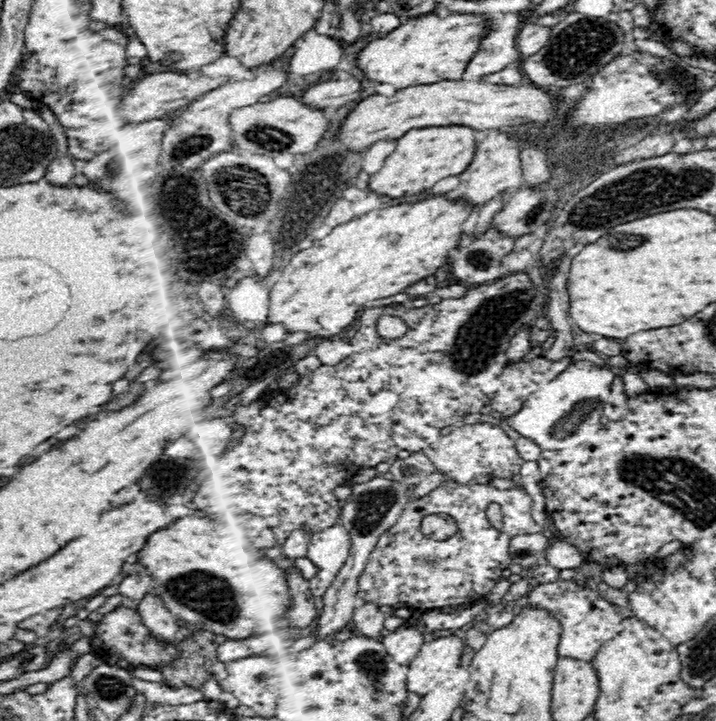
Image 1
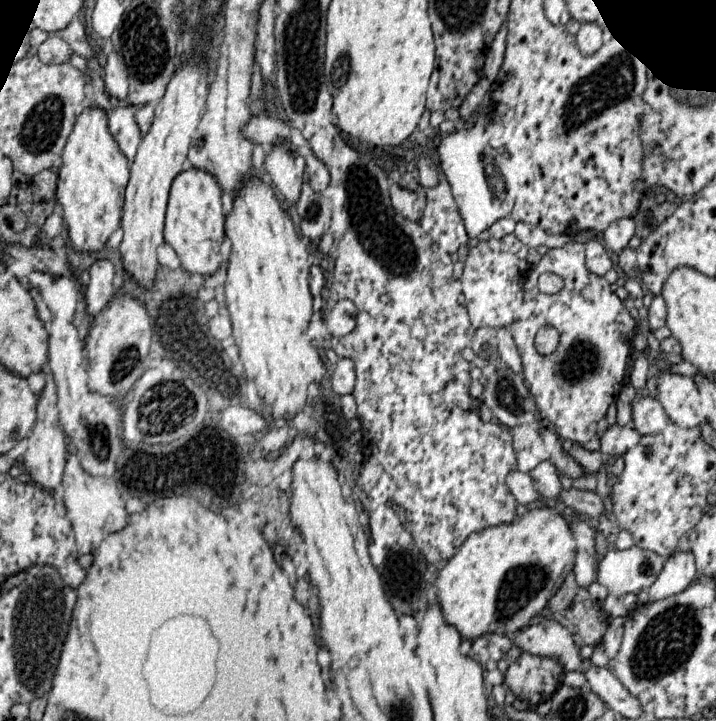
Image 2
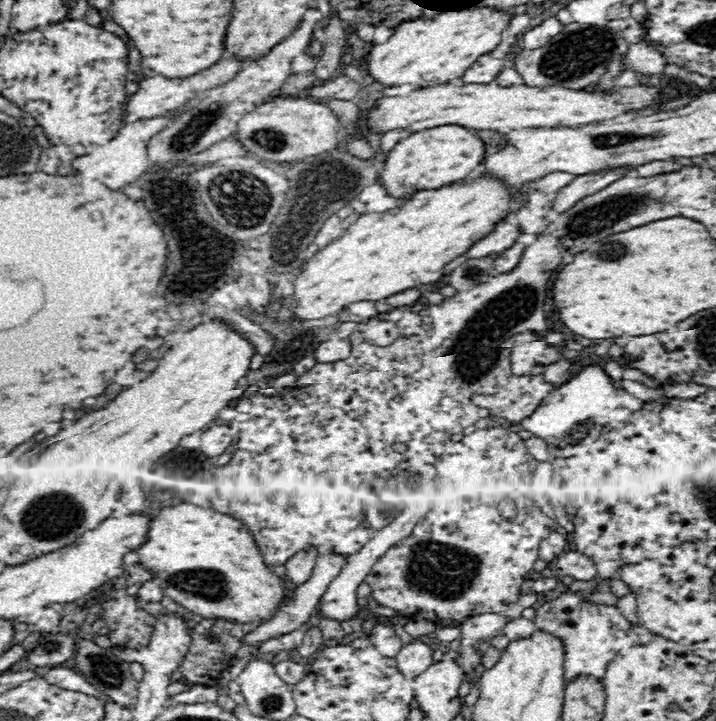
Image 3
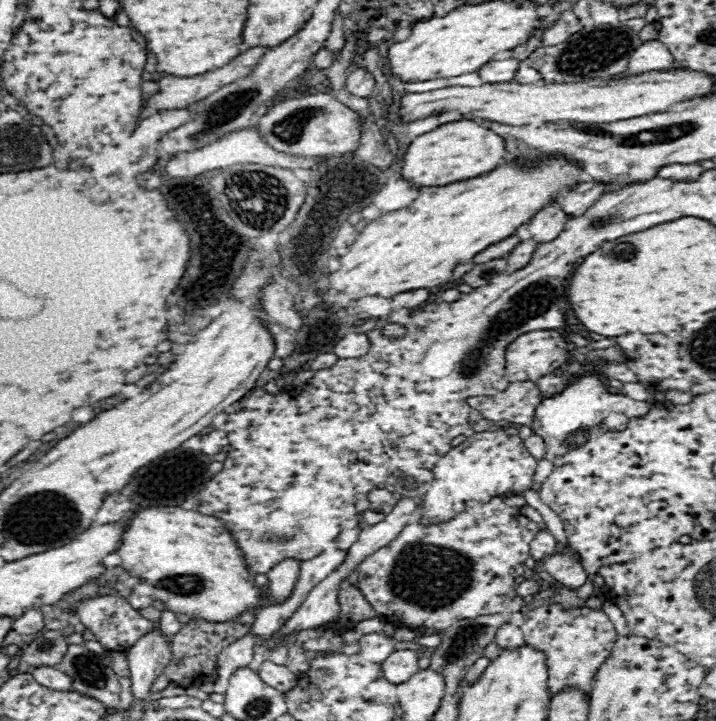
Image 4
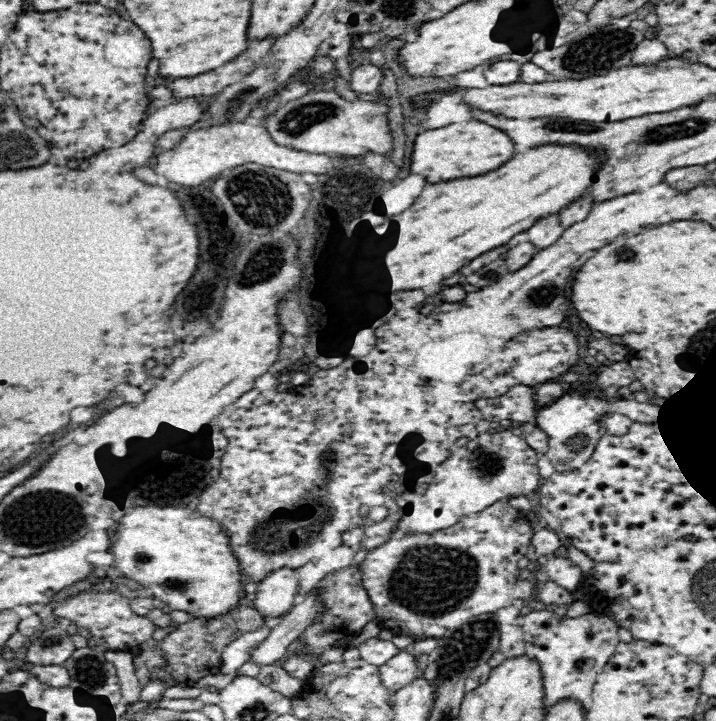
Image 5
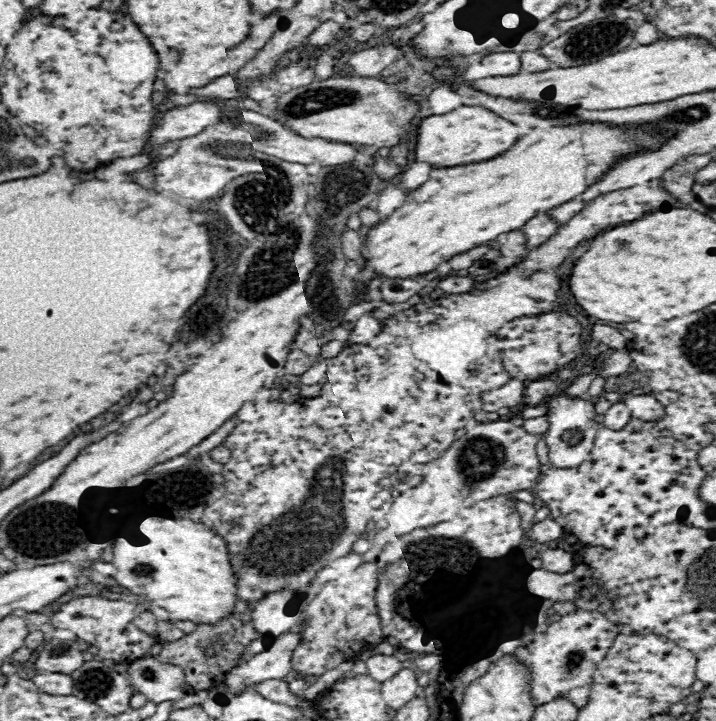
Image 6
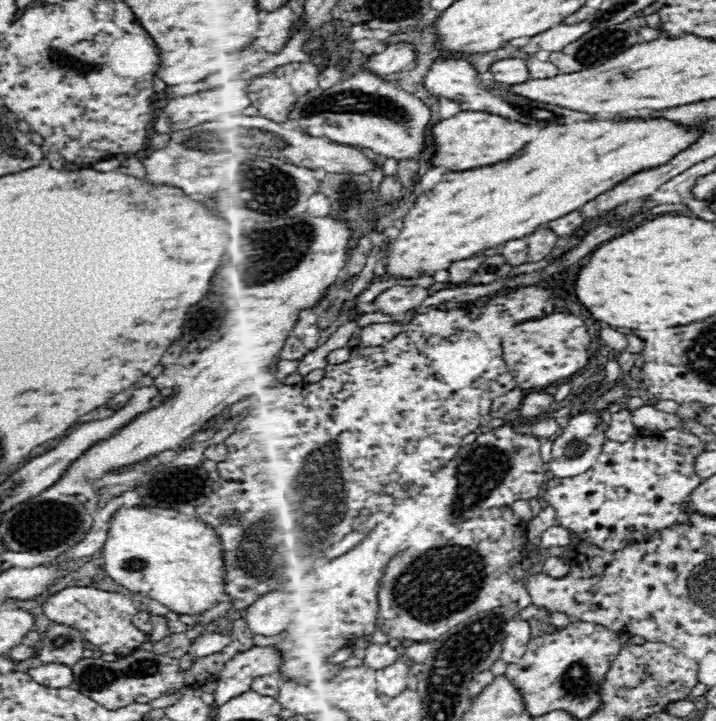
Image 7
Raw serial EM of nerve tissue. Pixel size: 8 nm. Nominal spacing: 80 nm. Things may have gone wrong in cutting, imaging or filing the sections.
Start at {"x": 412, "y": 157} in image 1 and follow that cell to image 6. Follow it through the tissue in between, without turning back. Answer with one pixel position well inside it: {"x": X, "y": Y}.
{"x": 468, "y": 135}

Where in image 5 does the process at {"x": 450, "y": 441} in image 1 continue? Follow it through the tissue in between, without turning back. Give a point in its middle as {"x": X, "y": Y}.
{"x": 492, "y": 468}

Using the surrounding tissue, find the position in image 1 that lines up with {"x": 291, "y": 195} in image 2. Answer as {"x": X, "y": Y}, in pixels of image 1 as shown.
{"x": 490, "y": 238}

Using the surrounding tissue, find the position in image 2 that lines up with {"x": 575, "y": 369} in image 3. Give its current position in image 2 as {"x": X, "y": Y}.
{"x": 439, "y": 162}

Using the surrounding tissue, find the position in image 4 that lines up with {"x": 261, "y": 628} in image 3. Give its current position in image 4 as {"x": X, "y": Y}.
{"x": 248, "y": 630}

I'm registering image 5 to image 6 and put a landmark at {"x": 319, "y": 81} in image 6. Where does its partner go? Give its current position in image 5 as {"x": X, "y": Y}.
{"x": 323, "y": 92}

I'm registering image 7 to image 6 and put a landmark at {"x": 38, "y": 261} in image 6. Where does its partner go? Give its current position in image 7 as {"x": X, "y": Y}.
{"x": 35, "y": 255}

